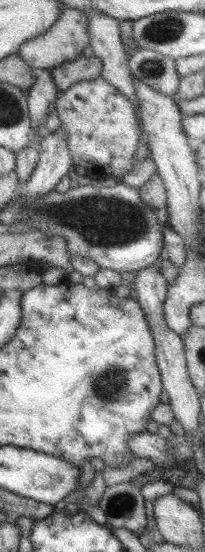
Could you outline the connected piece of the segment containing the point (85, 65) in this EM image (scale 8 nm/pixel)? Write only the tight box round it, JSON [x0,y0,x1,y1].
[48,55,102,92]

